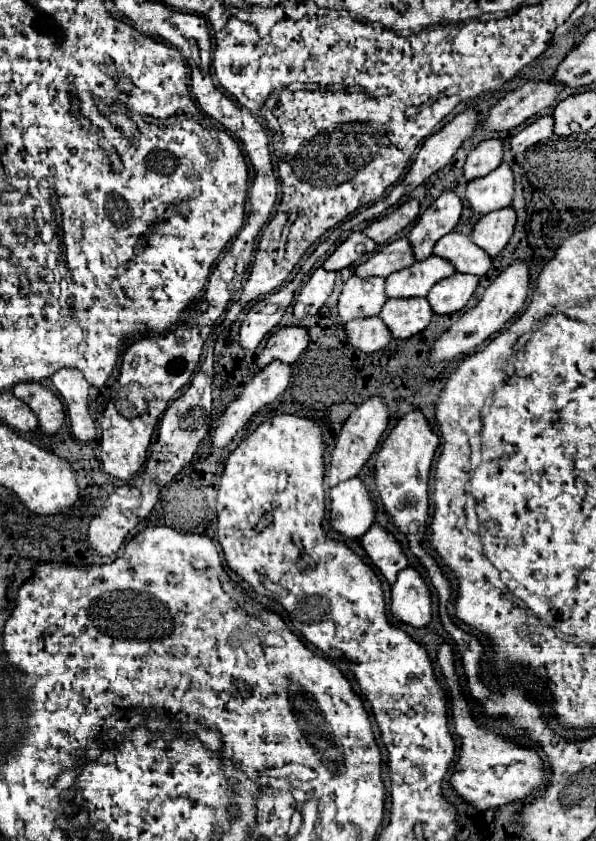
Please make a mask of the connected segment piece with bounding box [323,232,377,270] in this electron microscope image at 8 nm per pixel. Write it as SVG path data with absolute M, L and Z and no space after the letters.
M353 232L337 250L323 262L325 270L343 270L357 262L365 252L375 252L377 244L363 232Z

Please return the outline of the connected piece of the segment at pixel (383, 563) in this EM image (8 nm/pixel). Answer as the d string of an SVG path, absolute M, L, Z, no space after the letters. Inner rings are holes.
M373 524L361 538L361 544L371 562L381 570L381 574L387 578L389 584L393 584L397 574L409 566L409 560L399 540L381 524Z

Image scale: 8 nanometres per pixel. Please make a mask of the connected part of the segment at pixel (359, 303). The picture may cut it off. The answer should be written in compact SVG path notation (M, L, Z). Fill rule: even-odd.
M351 276L343 292L339 296L339 316L343 322L349 322L353 318L367 318L367 316L377 316L387 302L387 294L383 292L385 288L385 278L371 276L367 280L359 276Z

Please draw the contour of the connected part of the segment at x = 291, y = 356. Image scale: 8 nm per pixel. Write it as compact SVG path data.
M283 326L269 336L267 346L257 356L257 368L263 368L273 360L293 364L307 346L309 332L305 326Z

